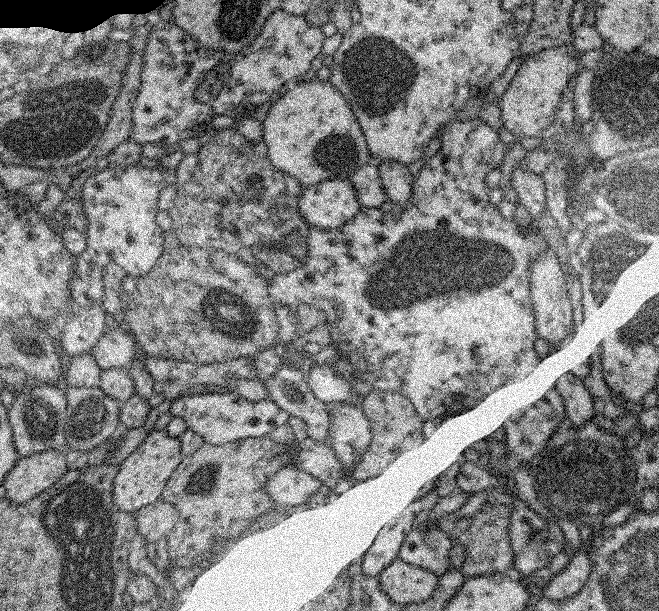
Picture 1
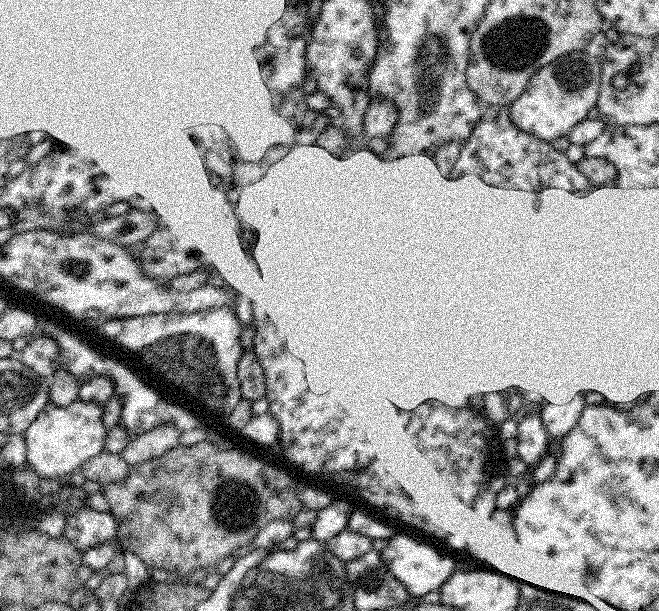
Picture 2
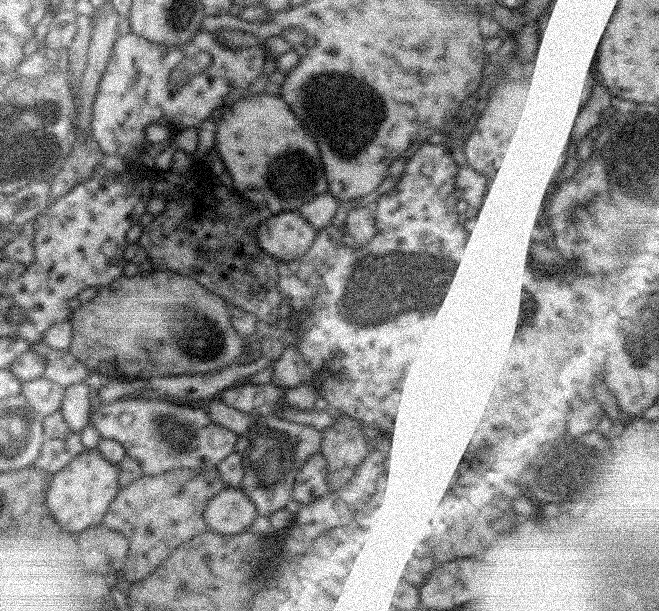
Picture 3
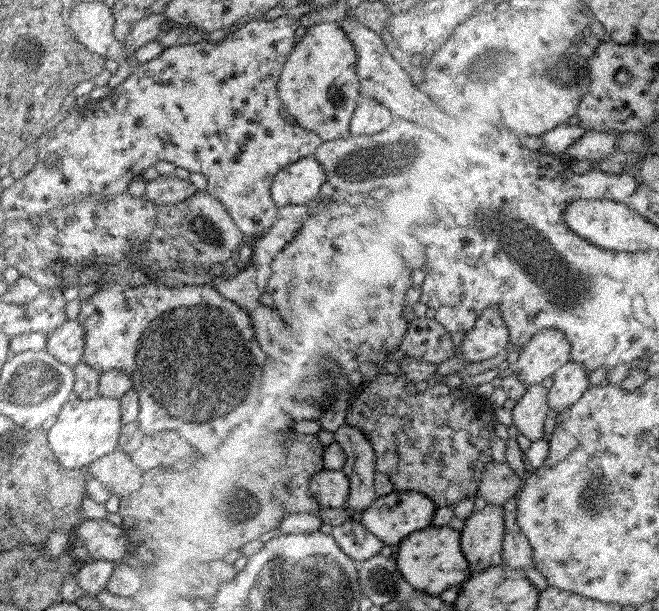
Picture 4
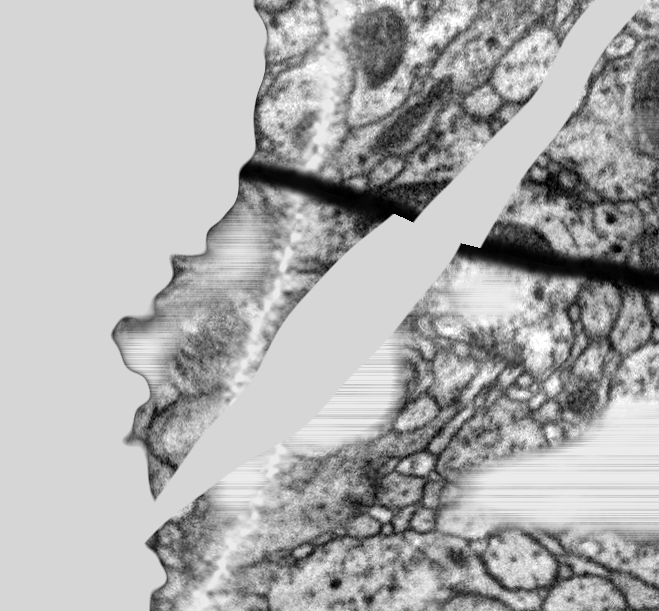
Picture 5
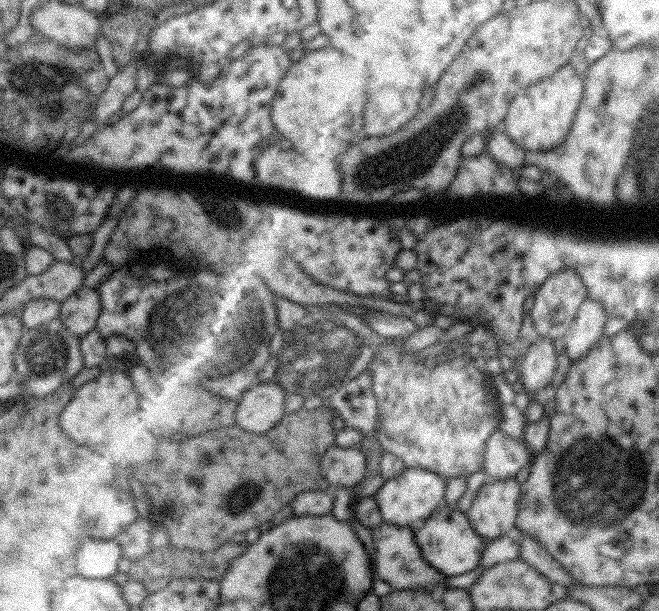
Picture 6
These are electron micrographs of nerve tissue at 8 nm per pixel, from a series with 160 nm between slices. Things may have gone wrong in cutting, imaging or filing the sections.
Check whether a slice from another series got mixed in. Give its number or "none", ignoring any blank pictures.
none

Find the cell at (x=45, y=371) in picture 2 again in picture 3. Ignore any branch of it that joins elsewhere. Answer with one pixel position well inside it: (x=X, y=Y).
(x=46, y=396)

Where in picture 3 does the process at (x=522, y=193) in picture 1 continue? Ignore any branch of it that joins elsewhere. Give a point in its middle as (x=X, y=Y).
(x=474, y=185)

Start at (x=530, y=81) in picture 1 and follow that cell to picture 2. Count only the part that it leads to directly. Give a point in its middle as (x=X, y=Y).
(x=558, y=97)

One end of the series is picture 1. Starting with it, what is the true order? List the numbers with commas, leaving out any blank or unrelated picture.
1, 3, 5, 6, 4, 2

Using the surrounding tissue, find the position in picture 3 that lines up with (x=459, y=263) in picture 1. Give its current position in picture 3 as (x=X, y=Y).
(x=406, y=277)

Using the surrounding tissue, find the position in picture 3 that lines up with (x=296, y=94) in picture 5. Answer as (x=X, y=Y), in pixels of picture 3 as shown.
(x=254, y=132)

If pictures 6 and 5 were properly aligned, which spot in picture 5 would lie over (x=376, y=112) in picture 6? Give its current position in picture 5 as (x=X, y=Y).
(x=352, y=102)

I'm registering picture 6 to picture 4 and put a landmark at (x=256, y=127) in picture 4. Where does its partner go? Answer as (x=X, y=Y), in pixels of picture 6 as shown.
(x=252, y=158)

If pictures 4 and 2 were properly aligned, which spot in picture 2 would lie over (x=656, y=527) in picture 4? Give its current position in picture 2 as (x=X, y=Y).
(x=658, y=532)

